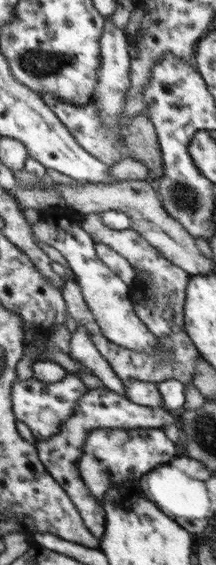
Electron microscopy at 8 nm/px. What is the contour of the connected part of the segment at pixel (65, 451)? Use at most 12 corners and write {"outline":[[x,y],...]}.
{"outline":[[95,388],[49,439],[35,442],[50,474],[101,542],[106,511],[79,470],[96,429],[163,429],[171,411]]}

